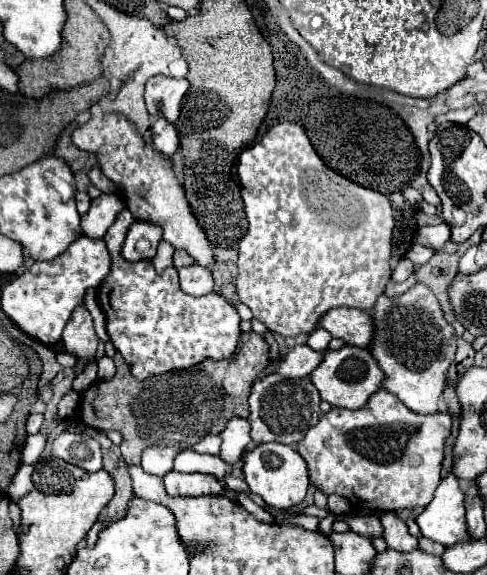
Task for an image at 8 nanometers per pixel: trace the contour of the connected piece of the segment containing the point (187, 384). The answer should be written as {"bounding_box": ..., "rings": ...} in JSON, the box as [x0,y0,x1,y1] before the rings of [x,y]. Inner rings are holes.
{"bounding_box":[79,331,269,465],"rings":[[[255,331],[251,333],[241,333],[237,353],[230,359],[212,360],[207,359],[199,365],[189,367],[189,369],[175,370],[163,375],[155,376],[147,381],[135,379],[127,363],[119,353],[113,357],[117,365],[115,377],[107,381],[95,381],[89,389],[81,393],[81,405],[79,405],[79,417],[85,425],[99,429],[99,431],[119,431],[123,437],[121,443],[121,461],[125,465],[139,465],[139,457],[143,449],[147,447],[181,447],[181,449],[191,449],[195,443],[199,443],[205,435],[213,433],[219,435],[227,421],[233,417],[249,417],[249,391],[255,381],[255,375],[269,363],[269,345],[263,335],[257,335]]]}

